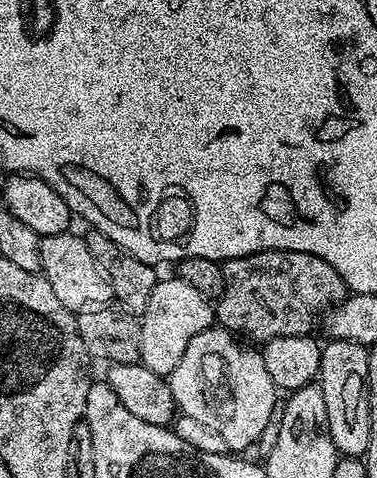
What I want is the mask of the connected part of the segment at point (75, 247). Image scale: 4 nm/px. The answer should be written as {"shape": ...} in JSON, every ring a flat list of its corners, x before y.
{"shape":[[68,231,63,234,41,237,40,273,47,278,47,282,51,282,51,290,55,290,59,302,63,302,63,306,67,306,69,312,76,314,104,308,113,300,111,282,107,282,103,270,99,270,95,257,91,255,91,250,87,250,84,235,73,235,72,231]]}

